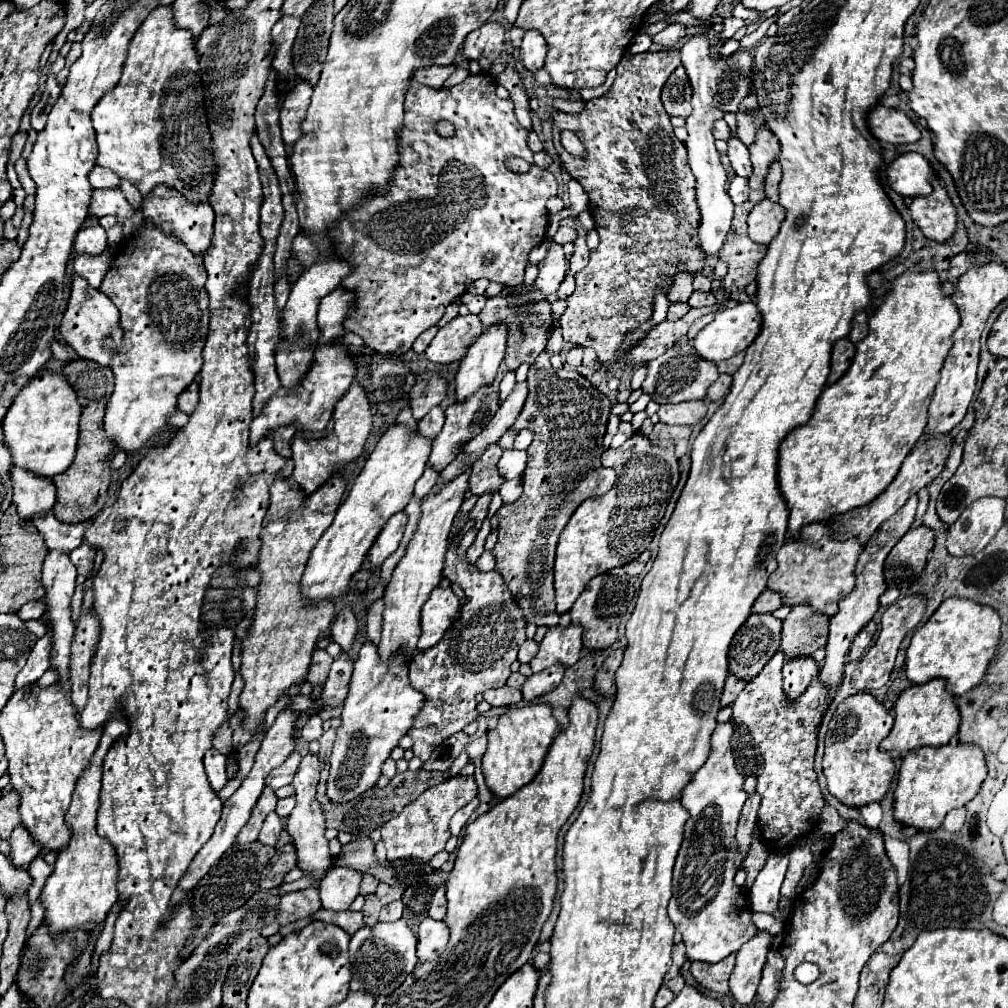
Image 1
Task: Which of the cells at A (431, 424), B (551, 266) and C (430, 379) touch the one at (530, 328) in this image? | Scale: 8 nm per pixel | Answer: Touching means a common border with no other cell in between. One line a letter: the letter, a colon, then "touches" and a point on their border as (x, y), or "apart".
A: apart
B: touches (539, 292)
C: apart

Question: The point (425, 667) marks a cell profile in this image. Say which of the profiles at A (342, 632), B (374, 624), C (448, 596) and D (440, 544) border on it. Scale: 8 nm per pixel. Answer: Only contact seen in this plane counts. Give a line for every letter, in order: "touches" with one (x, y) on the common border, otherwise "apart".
A: apart
B: apart
C: touches (435, 644)
D: touches (445, 556)

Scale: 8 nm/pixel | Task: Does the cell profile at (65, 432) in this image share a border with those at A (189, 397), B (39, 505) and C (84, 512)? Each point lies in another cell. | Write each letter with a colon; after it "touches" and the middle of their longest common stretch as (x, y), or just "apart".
A: apart
B: touches (31, 472)
C: touches (78, 422)

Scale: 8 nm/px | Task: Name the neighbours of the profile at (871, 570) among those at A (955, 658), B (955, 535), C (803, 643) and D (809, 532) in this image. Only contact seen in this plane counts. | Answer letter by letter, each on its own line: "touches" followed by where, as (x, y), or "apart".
A: apart
B: apart
C: touches (828, 633)
D: touches (853, 586)

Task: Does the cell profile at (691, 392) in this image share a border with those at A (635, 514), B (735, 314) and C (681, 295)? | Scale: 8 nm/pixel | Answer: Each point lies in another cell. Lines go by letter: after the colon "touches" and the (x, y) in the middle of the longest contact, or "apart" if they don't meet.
A: apart
B: touches (701, 356)
C: apart

